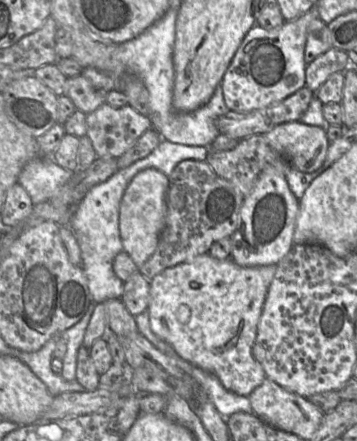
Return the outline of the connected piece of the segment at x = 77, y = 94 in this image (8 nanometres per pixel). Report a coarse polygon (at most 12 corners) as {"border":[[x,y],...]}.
{"border":[[81,75],[67,78],[65,95],[85,114],[106,94]]}

